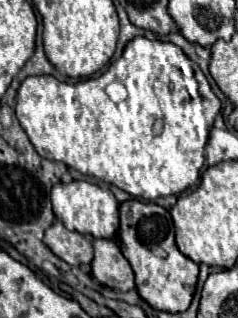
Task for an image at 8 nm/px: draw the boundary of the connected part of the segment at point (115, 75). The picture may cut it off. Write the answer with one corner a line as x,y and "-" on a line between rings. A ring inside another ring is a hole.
136,36
134,40
130,40
122,52
122,56
118,60
114,60
106,72
102,72
100,76
92,76
88,80
80,80
76,84
68,84
68,82
60,82
54,76
28,76
16,94
16,116
20,126
24,128
24,132
28,134
32,146
36,148
36,152
46,158
46,160
54,160
54,162
64,162
66,166
94,176
98,180
104,180
108,184
118,186
120,190
128,192
134,198
142,198
142,200
156,200
160,196
170,196
170,194
180,194
186,188
194,186
200,178
200,168
204,164
204,146
208,140
208,132
214,124
214,118
220,113
220,100
212,94
210,84
197,64
195,64
176,44
172,42
164,42
164,40
148,40
146,36
-
118,90
126,90
126,98
120,102
110,100
110,96
118,94

